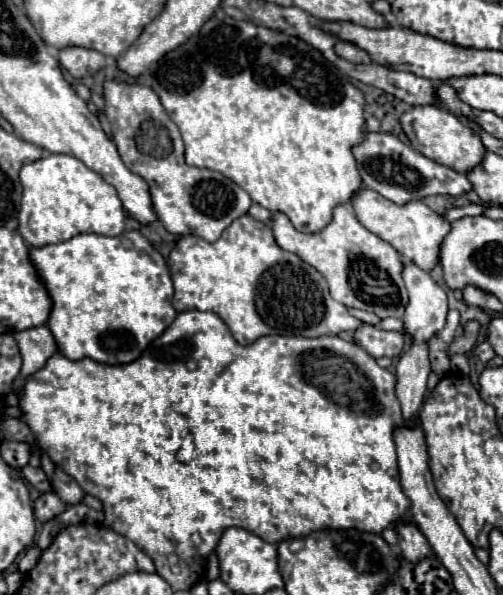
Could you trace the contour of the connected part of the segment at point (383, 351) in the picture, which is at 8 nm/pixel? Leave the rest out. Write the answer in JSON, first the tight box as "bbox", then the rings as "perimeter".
{"bbox":[354,324,404,358],"perimeter":[[[362,324],[354,330],[354,344],[364,348],[372,358],[394,358],[404,348],[404,336],[400,332],[386,332],[372,324]]]}

